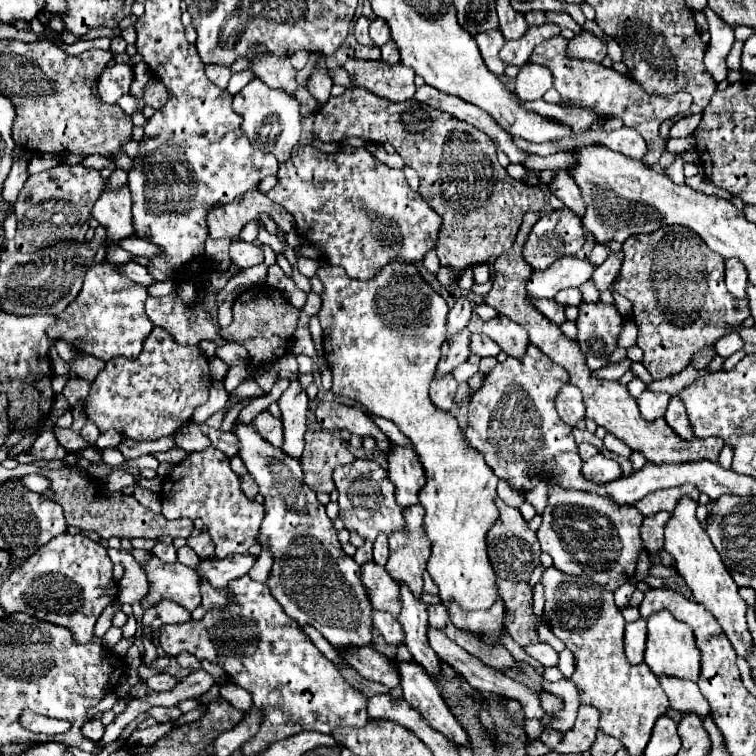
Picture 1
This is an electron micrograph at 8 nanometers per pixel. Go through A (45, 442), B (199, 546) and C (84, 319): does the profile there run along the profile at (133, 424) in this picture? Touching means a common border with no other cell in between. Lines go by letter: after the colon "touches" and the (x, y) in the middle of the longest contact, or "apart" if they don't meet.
A: apart
B: apart
C: touches (135, 356)

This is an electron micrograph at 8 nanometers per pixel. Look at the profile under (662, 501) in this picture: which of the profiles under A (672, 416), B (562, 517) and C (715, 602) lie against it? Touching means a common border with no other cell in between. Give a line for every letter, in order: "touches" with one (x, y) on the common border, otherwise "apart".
A: apart
B: touches (639, 510)
C: touches (680, 498)

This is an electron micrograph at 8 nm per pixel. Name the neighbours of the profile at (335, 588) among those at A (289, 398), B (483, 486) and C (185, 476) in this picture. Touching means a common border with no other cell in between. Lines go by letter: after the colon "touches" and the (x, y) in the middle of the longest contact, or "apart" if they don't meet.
A: touches (289, 455)
B: apart
C: touches (261, 522)

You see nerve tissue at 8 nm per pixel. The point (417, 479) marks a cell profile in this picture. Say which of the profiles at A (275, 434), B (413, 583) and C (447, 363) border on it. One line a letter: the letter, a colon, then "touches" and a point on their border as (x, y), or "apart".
A: apart
B: touches (410, 505)
C: apart

